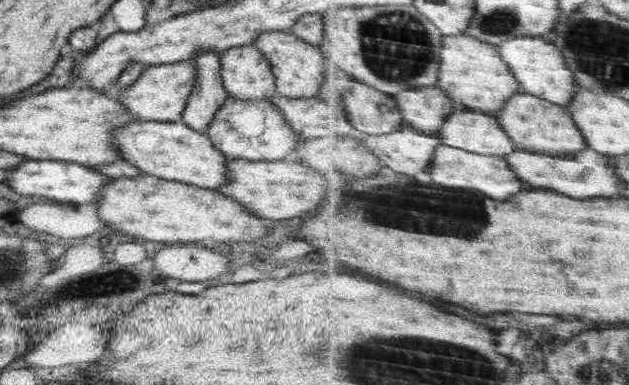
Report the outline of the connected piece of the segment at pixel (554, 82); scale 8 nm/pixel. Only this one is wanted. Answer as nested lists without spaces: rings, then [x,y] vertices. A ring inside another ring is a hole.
[[[520,36],[508,43],[501,43],[498,47],[504,59],[512,65],[513,72],[520,81],[521,93],[531,93],[555,104],[568,105],[583,90],[579,88],[580,81],[576,79],[576,74],[565,64],[561,50],[543,36]]]

